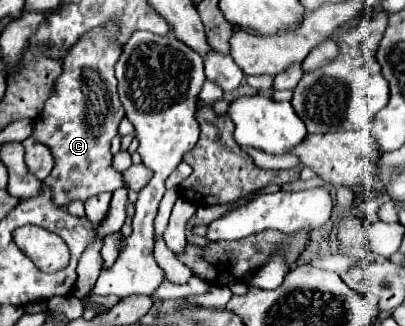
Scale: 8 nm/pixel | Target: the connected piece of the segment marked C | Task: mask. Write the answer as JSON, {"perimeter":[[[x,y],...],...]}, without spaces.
{"perimeter":[[[109,22],[91,30],[87,38],[79,38],[63,60],[63,74],[55,82],[53,96],[45,102],[43,114],[35,120],[33,138],[47,144],[55,154],[55,170],[45,178],[45,184],[55,194],[59,206],[65,206],[69,200],[85,202],[99,192],[113,192],[125,186],[123,174],[115,172],[111,166],[109,152],[111,140],[117,136],[117,126],[125,116],[113,72],[121,54],[115,32],[119,32],[119,28]]]}

